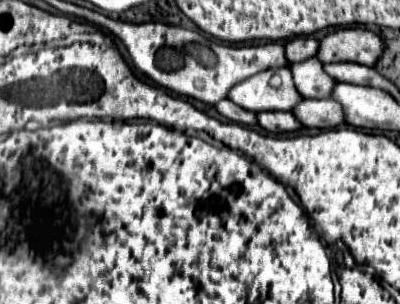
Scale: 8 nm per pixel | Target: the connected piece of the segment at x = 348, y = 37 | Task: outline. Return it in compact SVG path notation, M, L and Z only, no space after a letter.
M344 28L328 34L320 42L320 52L316 58L322 64L356 62L364 66L376 66L382 50L384 42L378 34L362 28Z

